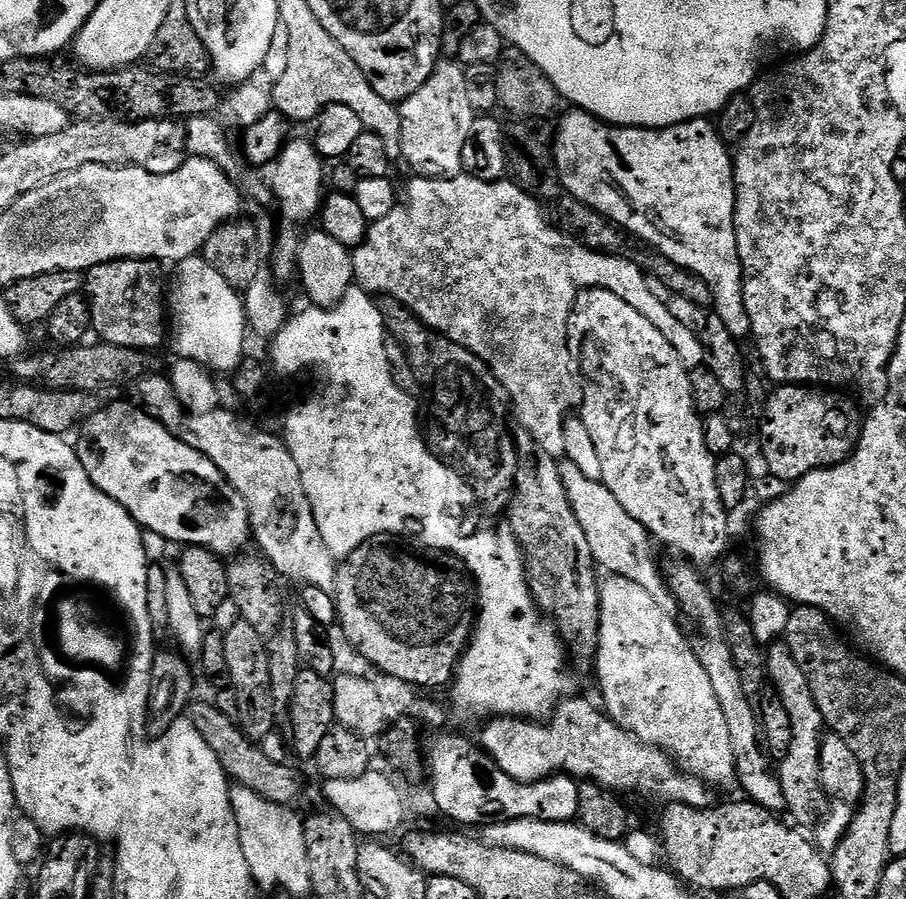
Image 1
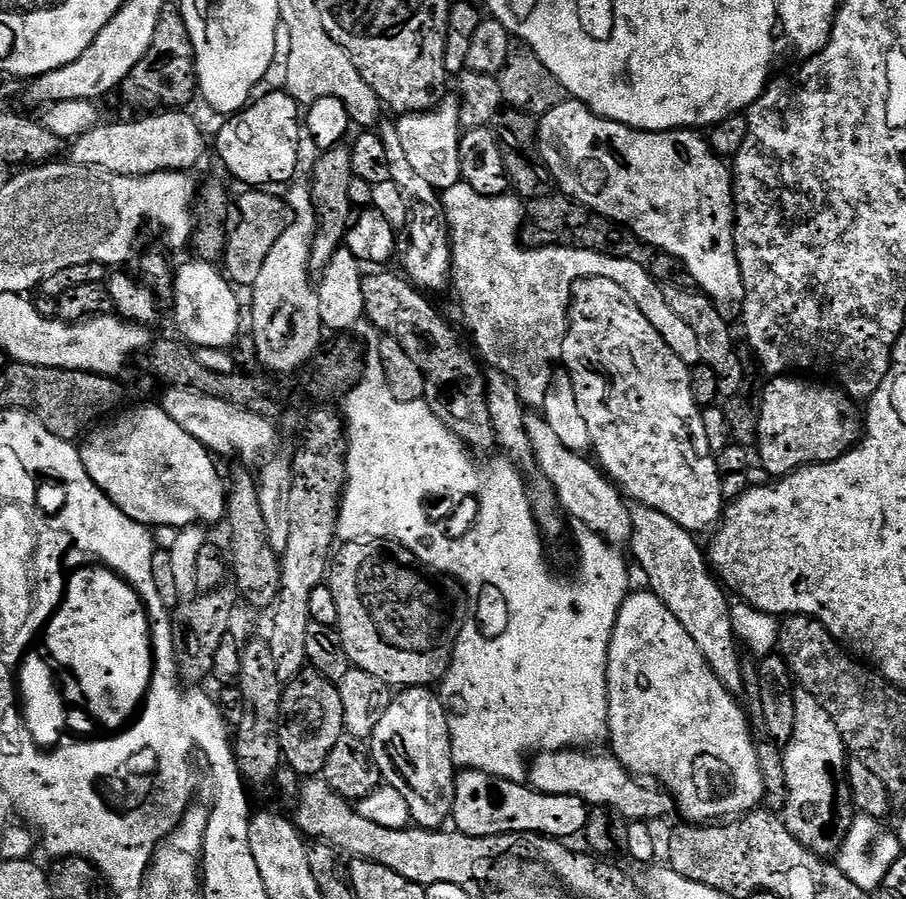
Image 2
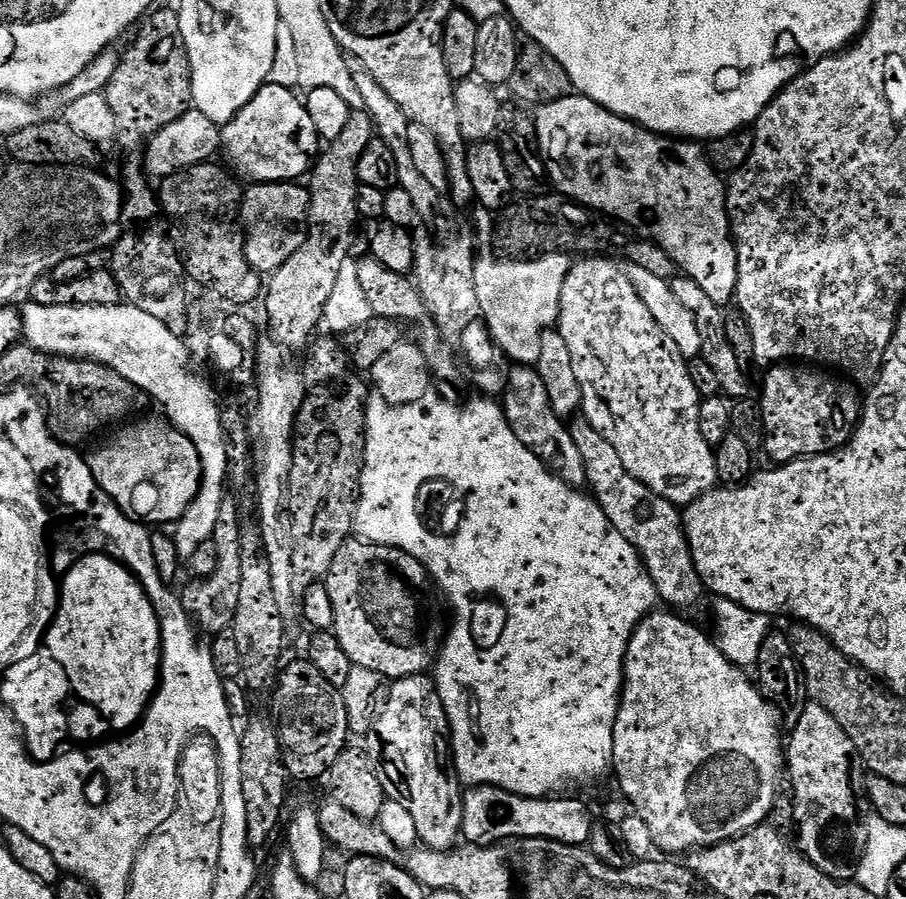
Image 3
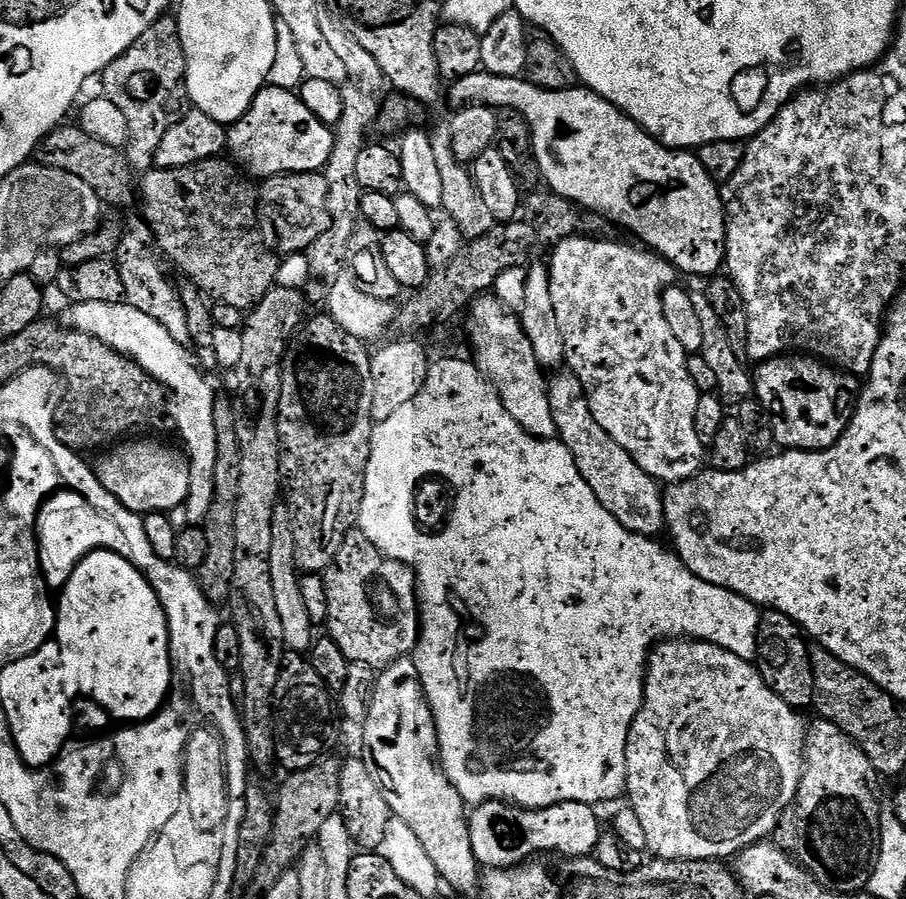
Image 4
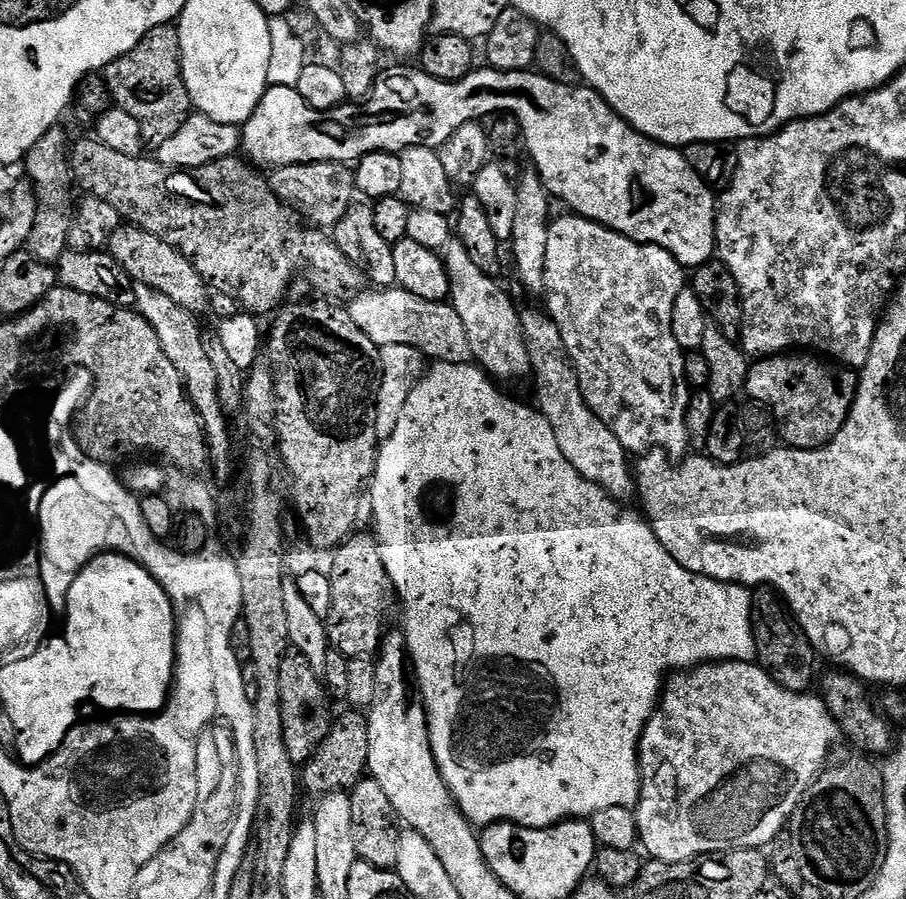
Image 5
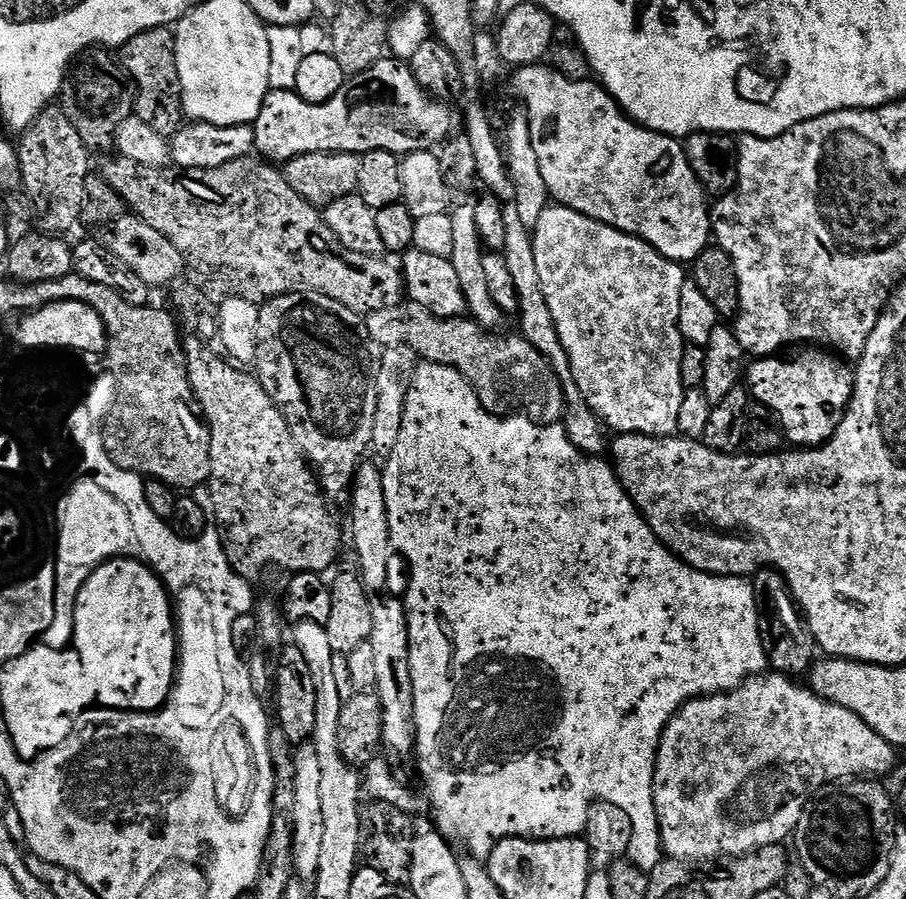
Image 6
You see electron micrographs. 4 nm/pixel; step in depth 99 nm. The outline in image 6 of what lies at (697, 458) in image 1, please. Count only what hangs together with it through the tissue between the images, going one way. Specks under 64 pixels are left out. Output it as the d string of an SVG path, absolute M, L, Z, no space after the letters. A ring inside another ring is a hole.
M550 206L542 210L542 218L538 218L536 227L532 229L534 242L534 263L538 265L538 279L542 282L542 294L546 294L546 306L550 306L550 314L554 317L554 326L558 326L558 338L562 338L562 346L568 355L572 380L578 386L584 401L591 406L592 412L600 420L601 425L613 428L613 433L642 434L643 436L675 436L677 435L678 414L681 413L682 400L686 391L682 382L682 354L686 341L680 332L680 307L682 306L682 286L686 279L679 263L668 260L662 253L649 246L645 240L639 240L608 224L591 220L588 216L578 214L563 206Z

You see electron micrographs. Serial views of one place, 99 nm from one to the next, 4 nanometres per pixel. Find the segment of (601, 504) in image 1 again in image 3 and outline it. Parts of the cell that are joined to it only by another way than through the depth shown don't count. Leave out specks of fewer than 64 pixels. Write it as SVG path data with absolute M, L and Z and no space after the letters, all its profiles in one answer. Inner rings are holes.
M516 366L508 372L508 387L502 397L502 407L510 430L514 430L522 446L530 449L568 484L580 486L585 483L586 466L582 466L582 454L578 454L578 446L574 446L569 425L550 406L550 394L546 394L546 386L535 367Z

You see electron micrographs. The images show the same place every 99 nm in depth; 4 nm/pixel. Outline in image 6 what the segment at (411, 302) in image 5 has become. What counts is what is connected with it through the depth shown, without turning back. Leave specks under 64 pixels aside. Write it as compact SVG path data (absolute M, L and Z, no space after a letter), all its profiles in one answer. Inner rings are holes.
M402 302L398 306L390 306L386 310L369 312L366 323L370 330L370 338L385 349L390 346L410 346L420 355L421 361L430 364L441 364L458 370L472 383L472 389L478 394L478 402L490 414L495 416L524 416L535 424L558 424L564 418L564 388L552 368L552 363L534 348L526 337L519 334L513 336L496 336L495 331L485 330L471 318L447 320L435 317L428 309L411 302Z

